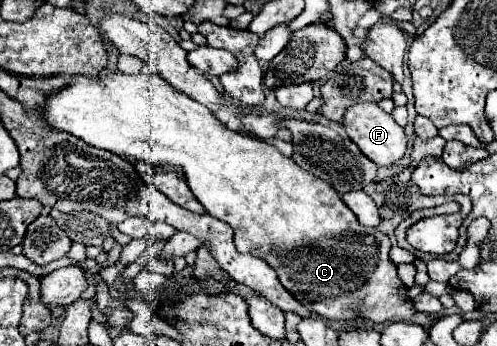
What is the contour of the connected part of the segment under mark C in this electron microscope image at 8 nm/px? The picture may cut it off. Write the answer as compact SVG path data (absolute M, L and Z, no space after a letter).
M113 72L113 74L107 74L105 78L93 78L93 76L87 76L87 74L73 74L71 76L71 82L67 86L63 86L61 90L49 94L41 106L41 110L37 110L39 116L45 120L45 124L51 128L51 130L61 130L61 132L69 132L81 140L85 140L87 144L95 146L95 148L103 148L103 150L109 150L113 154L119 154L131 162L135 160L147 160L151 164L171 164L171 166L179 166L183 168L185 176L187 176L187 184L191 188L191 192L195 194L195 198L203 204L205 212L209 212L211 216L227 222L233 232L235 232L235 248L239 252L249 252L257 258L263 258L267 262L271 262L271 268L277 272L279 276L279 282L305 306L309 308L311 312L323 316L323 318L329 318L329 320L335 320L335 322L347 322L351 326L371 326L371 324L393 324L393 322L411 322L417 314L415 310L415 304L411 298L407 298L407 286L399 280L397 276L397 266L391 262L389 258L389 238L375 230L375 228L365 228L359 224L357 216L347 208L347 204L341 200L339 192L335 192L327 182L323 182L321 178L309 174L307 170L299 168L295 164L293 158L285 158L273 144L265 142L265 140L257 140L257 138L249 138L249 136L243 136L243 134L237 134L233 130L229 130L225 124L221 124L217 120L217 116L201 102L189 98L187 94L179 92L175 86L171 86L167 80L163 80L159 74L145 74L145 72L139 72L139 74L123 74L123 72Z

